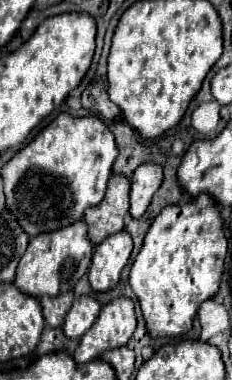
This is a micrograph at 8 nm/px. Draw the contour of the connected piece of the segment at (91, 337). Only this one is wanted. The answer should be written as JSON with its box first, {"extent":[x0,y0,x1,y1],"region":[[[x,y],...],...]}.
{"extent":[74,297,136,363],"region":[[[128,297],[112,299],[108,305],[102,307],[92,329],[82,335],[74,359],[78,363],[88,363],[106,349],[122,347],[128,343],[134,329],[136,329],[134,303]]]}

